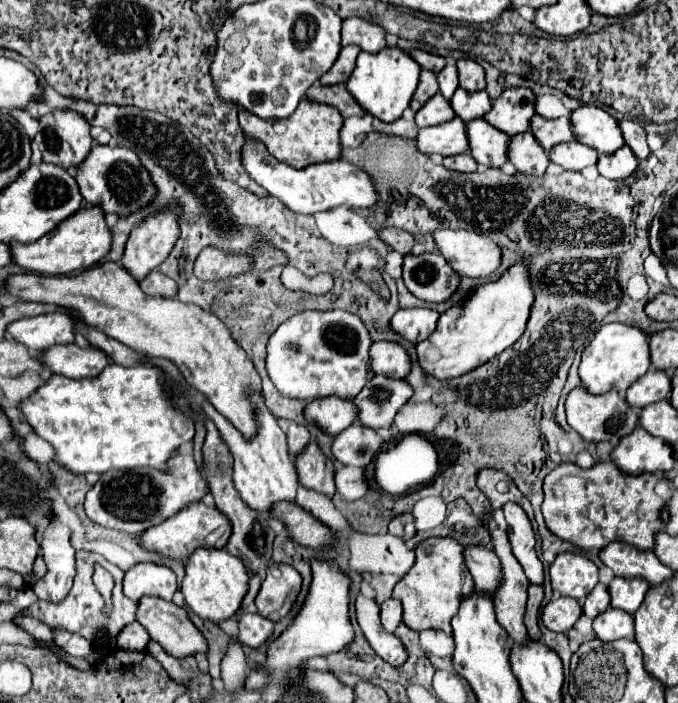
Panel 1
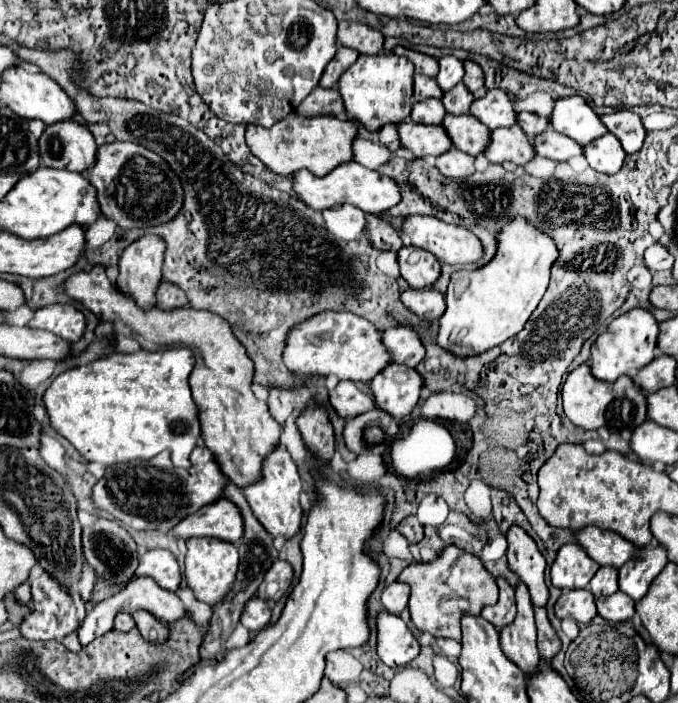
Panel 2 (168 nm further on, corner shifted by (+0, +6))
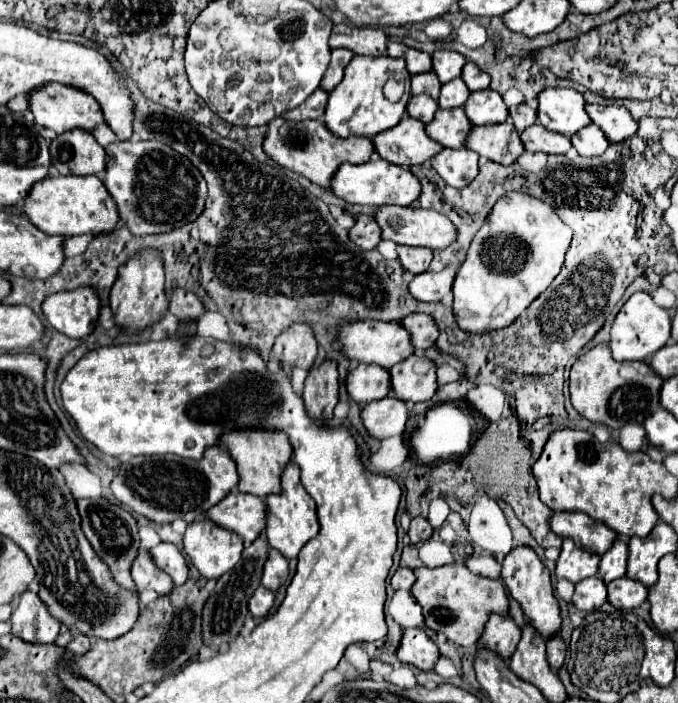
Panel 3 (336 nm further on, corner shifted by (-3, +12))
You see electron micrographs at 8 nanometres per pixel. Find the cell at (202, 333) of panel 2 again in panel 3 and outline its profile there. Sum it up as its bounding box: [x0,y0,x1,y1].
[222,430,292,496]

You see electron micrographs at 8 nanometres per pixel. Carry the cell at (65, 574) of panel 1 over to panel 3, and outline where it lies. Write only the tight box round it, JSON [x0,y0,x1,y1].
[10,592,60,644]

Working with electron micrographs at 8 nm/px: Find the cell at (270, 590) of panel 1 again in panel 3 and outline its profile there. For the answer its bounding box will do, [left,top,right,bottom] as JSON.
[262,550,288,592]

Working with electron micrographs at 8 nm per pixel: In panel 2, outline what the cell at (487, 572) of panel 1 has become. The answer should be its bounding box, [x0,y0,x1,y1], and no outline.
[481,576,515,630]

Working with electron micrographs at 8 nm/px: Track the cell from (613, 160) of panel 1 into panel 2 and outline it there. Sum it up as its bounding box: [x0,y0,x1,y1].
[585,134,627,174]

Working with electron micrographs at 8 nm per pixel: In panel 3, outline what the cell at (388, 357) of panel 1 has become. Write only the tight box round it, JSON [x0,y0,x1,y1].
[402,314,440,350]

